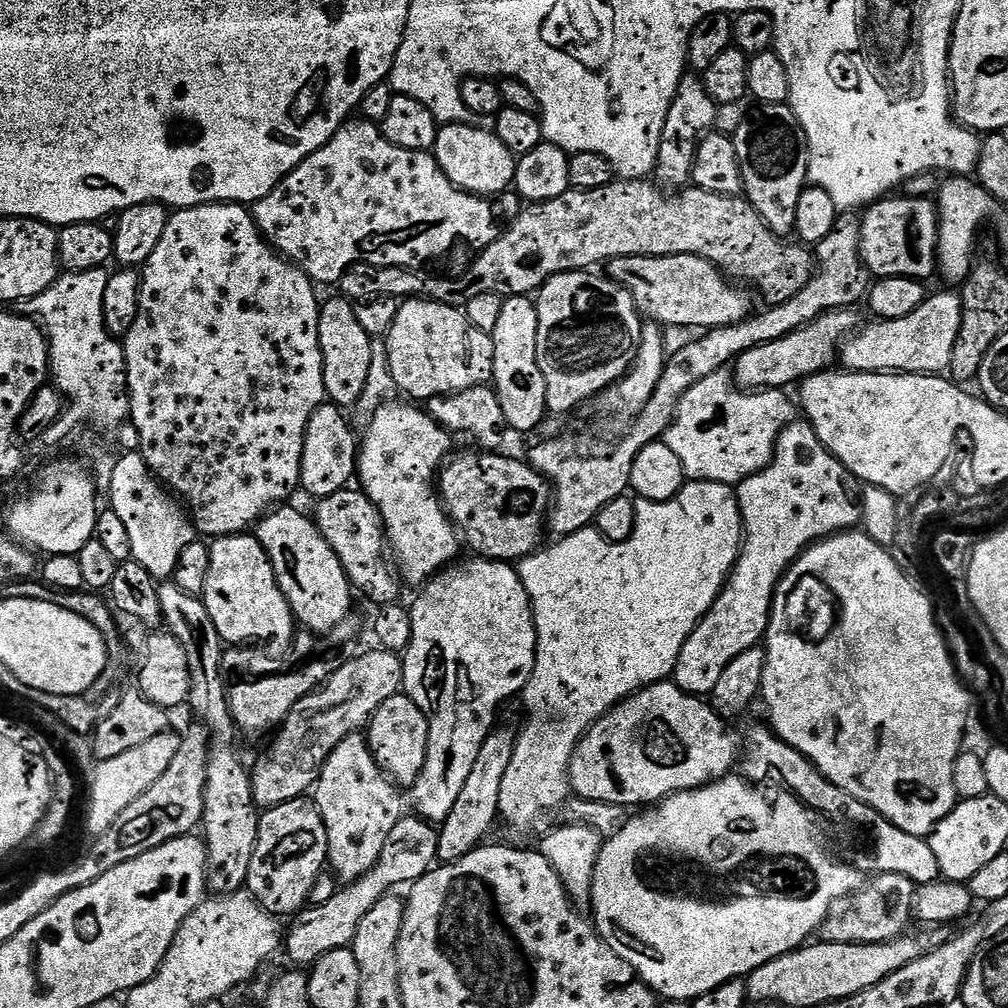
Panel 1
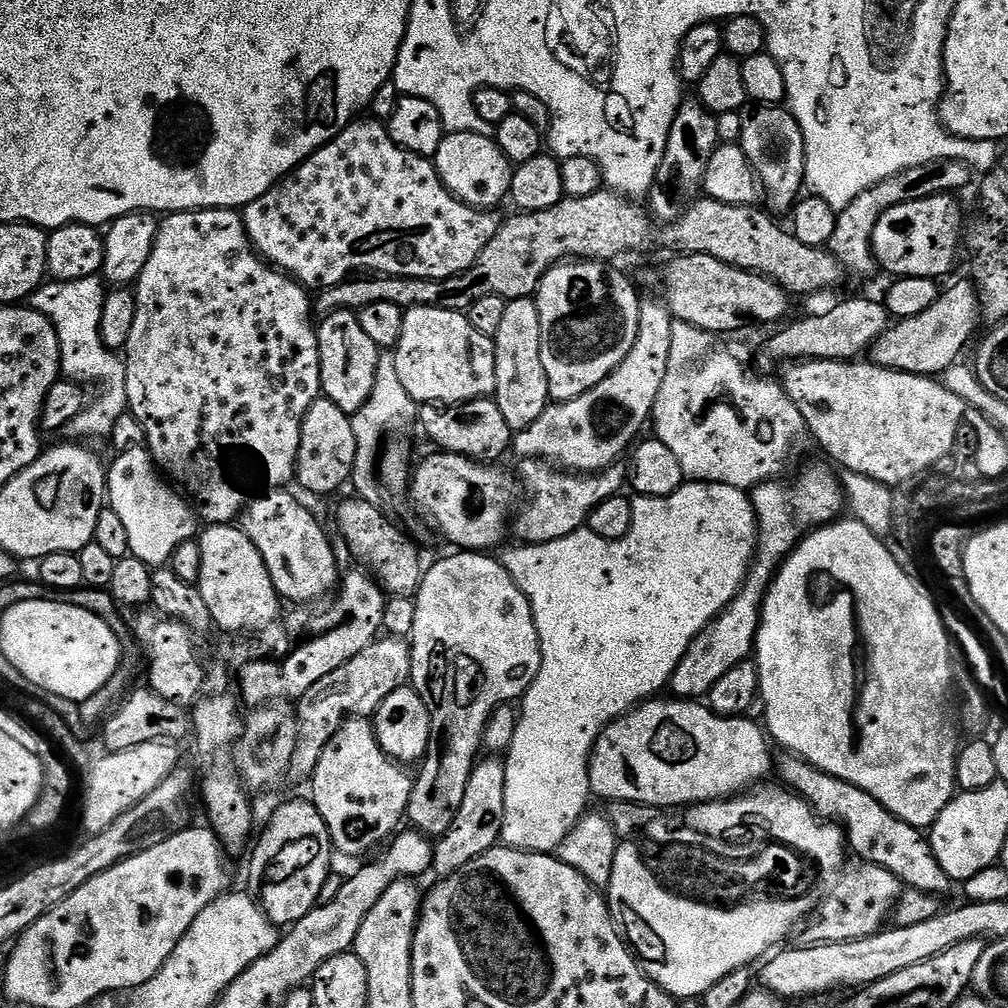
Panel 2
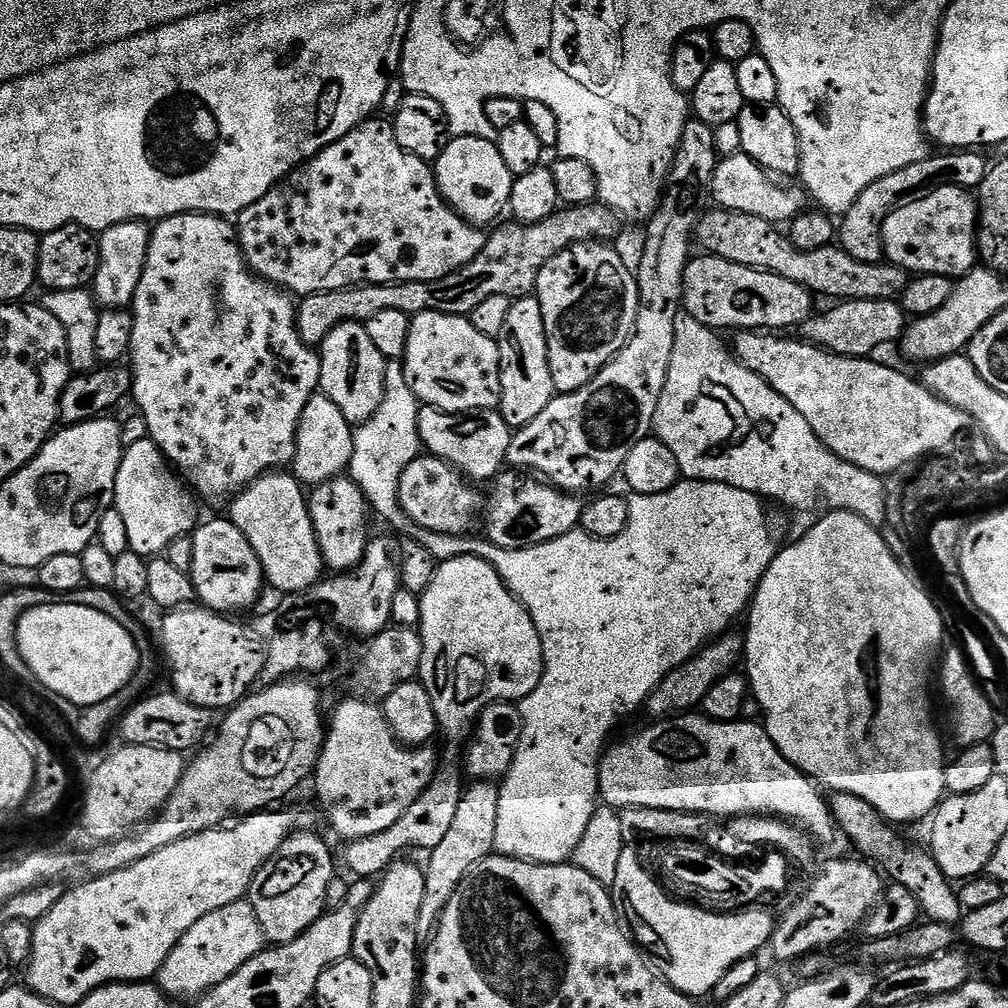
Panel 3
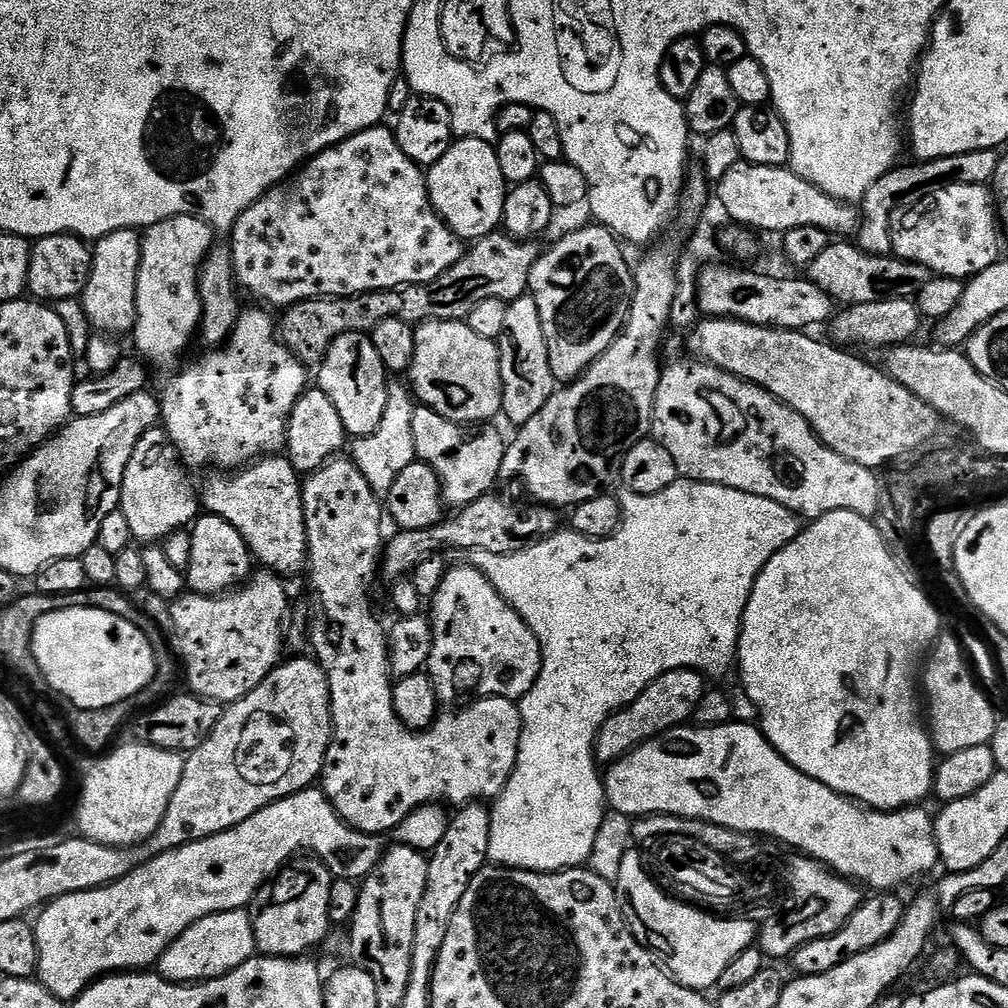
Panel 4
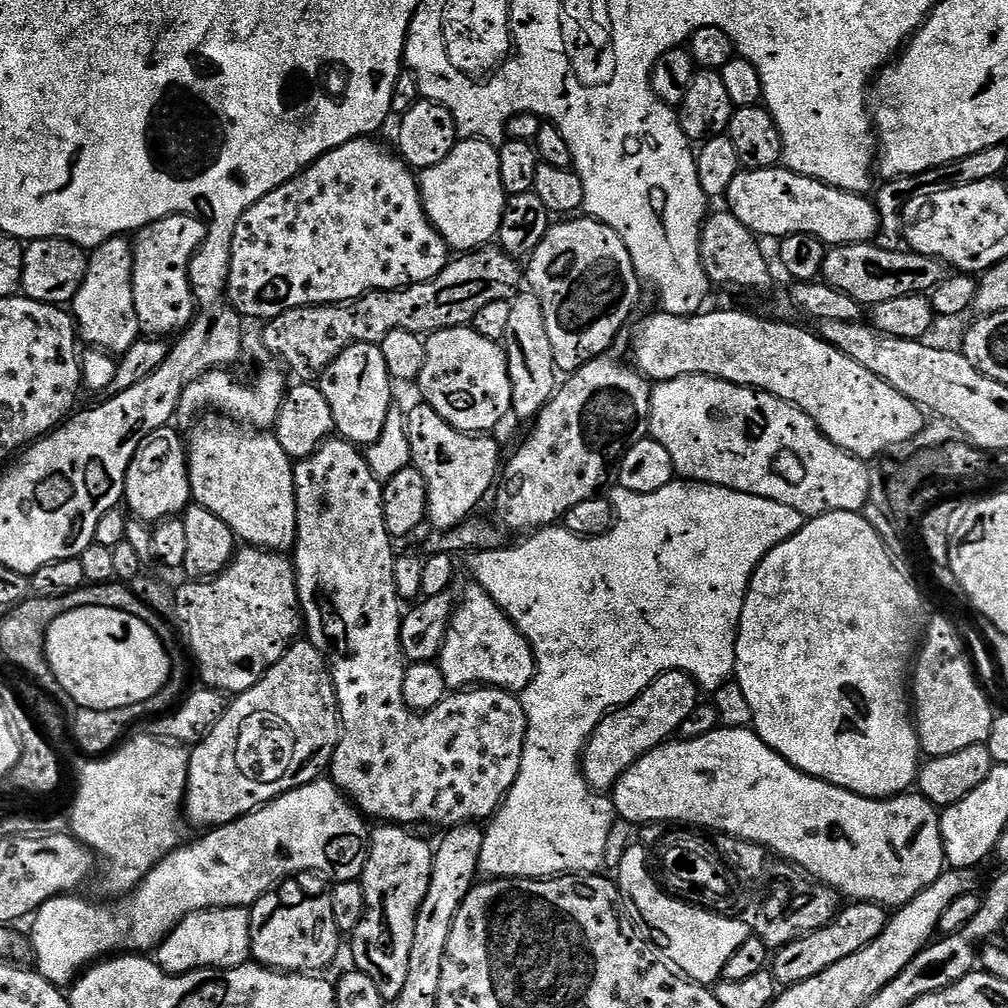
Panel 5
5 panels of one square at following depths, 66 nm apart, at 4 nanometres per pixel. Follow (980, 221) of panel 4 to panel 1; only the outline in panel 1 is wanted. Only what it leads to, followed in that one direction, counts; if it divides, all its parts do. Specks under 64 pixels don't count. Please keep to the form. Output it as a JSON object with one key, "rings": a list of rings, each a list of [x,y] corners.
{"rings":[[[907,194],[881,198],[863,213],[860,221],[860,253],[864,265],[876,278],[910,276],[923,281],[924,276],[937,271],[939,233],[940,214],[931,199]]]}

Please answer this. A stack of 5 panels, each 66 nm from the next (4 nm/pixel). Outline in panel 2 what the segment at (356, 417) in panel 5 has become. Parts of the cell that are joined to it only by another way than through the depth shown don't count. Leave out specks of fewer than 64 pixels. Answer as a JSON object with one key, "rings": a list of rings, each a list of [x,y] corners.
{"rings":[[[352,310],[331,312],[318,324],[320,337],[320,386],[323,395],[338,410],[353,414],[370,398],[381,349],[362,330],[359,315]]]}

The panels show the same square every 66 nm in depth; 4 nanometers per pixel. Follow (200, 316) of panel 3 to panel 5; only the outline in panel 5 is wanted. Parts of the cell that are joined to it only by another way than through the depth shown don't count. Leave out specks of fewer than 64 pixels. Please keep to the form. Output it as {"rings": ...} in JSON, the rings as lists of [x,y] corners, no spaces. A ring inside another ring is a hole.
{"rings":[[[171,214],[148,224],[134,236],[132,285],[141,333],[152,338],[168,338],[189,327],[194,315],[188,264],[204,241],[206,224],[198,216]],[[279,367],[276,368],[262,369],[256,376],[256,385],[253,388],[247,388],[242,381],[235,380],[231,376],[233,374],[231,371],[208,372],[205,376],[190,382],[190,386],[186,386],[180,404],[176,408],[176,416],[192,422],[201,414],[211,410],[213,413],[227,416],[229,420],[234,420],[238,424],[251,426],[257,430],[271,429],[282,410],[284,394],[290,387],[289,381],[284,381],[285,373]]]}

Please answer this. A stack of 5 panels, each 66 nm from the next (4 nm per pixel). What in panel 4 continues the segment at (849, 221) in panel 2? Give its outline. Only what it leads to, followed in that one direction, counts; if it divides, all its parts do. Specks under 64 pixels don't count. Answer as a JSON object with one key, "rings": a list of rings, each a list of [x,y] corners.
{"rings":[[[995,148],[986,150],[970,150],[970,154],[954,154],[950,158],[938,158],[923,162],[912,162],[909,168],[897,166],[891,168],[866,194],[858,201],[860,224],[854,233],[854,243],[866,254],[871,256],[892,255],[890,242],[890,218],[895,208],[905,201],[911,202],[919,197],[927,196],[934,188],[950,186],[951,184],[982,184],[991,185],[994,170],[998,170],[1000,152]]]}

